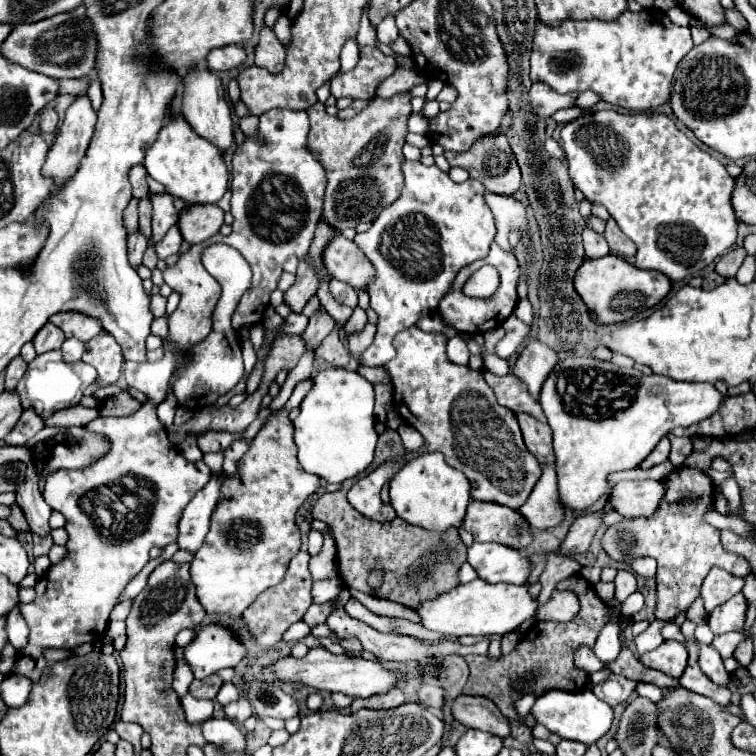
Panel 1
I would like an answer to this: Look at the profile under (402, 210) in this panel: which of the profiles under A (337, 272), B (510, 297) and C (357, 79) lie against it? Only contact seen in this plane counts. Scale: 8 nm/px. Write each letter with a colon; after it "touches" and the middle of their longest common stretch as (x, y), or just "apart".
A: touches (369, 260)
B: touches (459, 271)
C: apart

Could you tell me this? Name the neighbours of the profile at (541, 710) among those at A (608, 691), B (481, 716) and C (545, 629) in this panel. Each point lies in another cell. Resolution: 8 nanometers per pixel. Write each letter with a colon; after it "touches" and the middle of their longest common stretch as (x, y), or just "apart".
A: touches (601, 699)
B: apart
C: touches (547, 690)

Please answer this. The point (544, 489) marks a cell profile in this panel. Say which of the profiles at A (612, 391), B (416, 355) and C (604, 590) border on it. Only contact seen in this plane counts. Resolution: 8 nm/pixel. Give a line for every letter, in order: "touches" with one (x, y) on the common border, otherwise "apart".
A: touches (557, 489)
B: touches (533, 488)
C: apart

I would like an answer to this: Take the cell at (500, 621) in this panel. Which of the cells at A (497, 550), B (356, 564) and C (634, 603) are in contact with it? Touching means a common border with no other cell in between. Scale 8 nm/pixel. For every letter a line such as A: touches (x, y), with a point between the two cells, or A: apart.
A: touches (500, 582)
B: touches (436, 596)
C: apart

